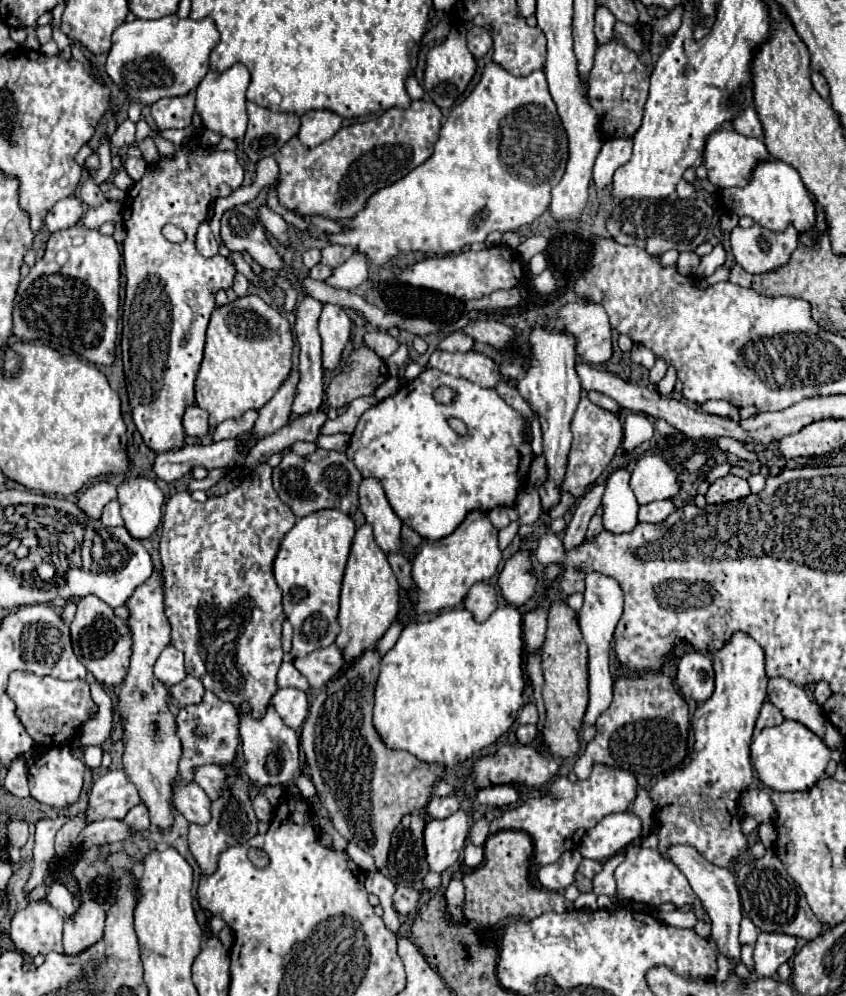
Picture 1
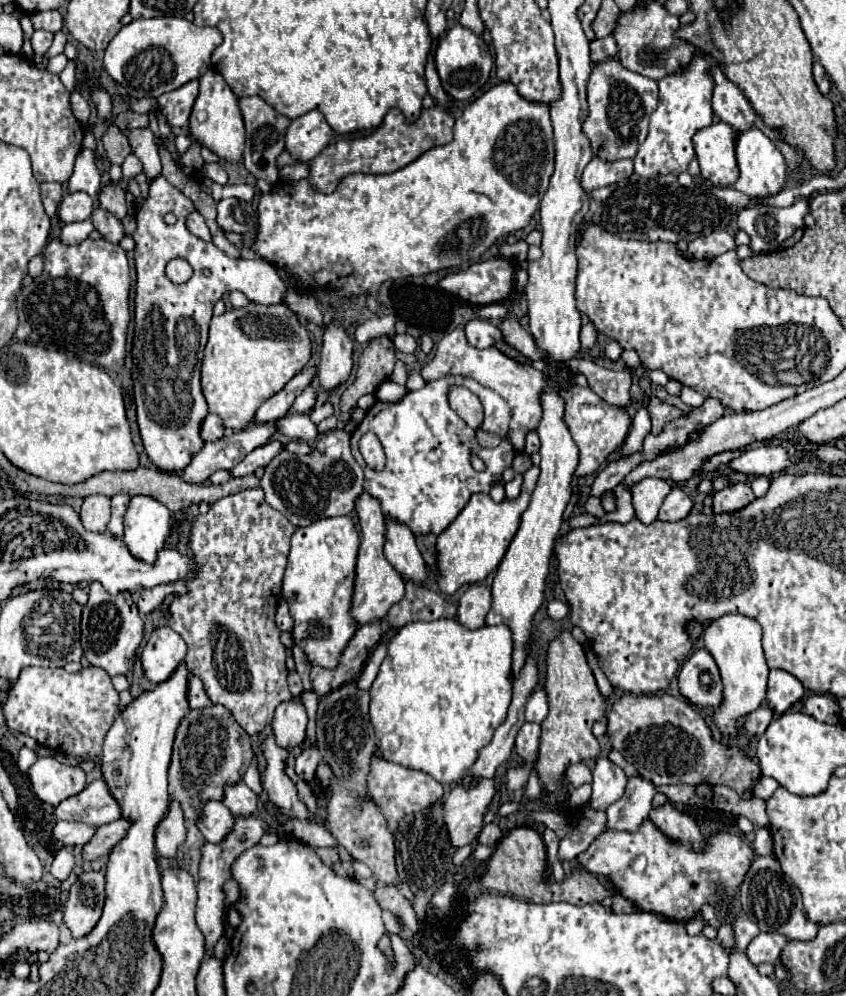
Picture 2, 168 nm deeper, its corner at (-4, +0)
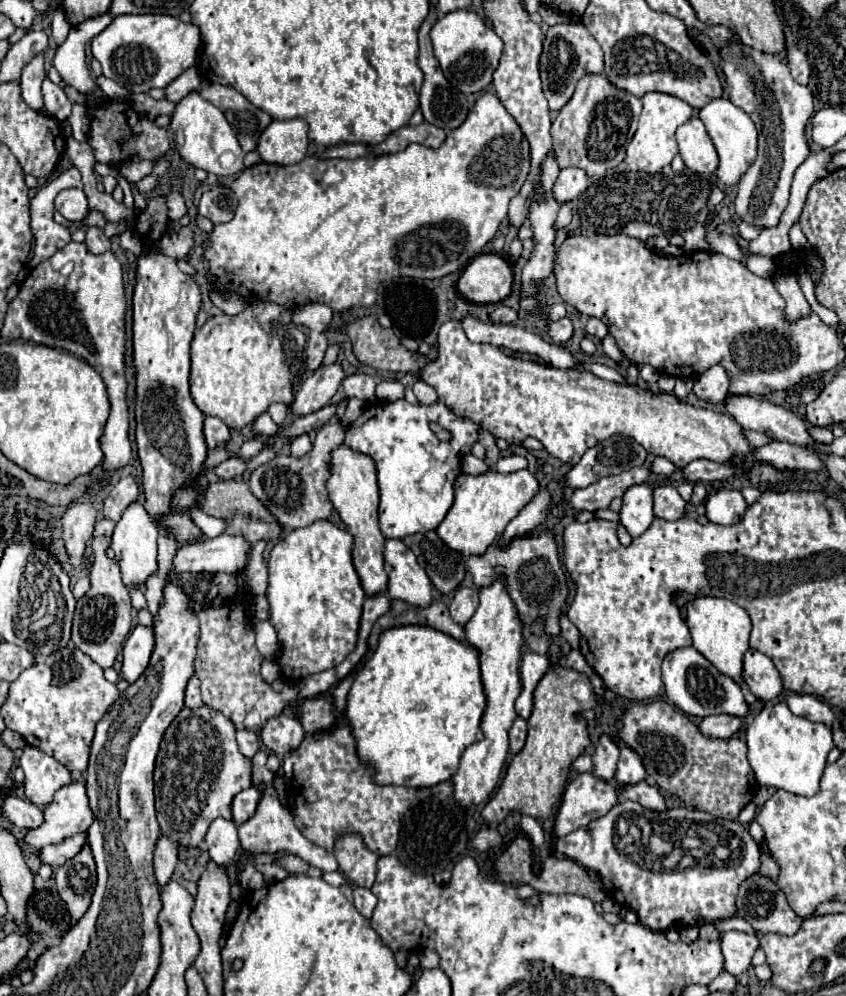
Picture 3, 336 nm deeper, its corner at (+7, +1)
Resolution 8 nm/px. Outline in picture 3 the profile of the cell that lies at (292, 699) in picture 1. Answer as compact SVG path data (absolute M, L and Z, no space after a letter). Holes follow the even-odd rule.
M285 714L269 718L261 730L263 746L277 756L285 756L285 754L293 752L301 744L303 736L305 736L305 732L301 728L301 722L297 718L285 716Z

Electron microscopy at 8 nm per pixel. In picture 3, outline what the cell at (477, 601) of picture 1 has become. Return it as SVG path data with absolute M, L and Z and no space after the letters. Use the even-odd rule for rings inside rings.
M465 586L457 588L455 598L453 598L451 606L449 606L451 618L453 618L457 624L465 626L465 624L469 622L469 618L471 618L473 612L477 610L477 596L479 596L479 590L475 590L475 588L465 588Z

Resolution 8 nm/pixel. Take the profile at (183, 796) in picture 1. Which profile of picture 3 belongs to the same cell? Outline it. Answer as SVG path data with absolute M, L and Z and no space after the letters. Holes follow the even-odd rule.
M225 818L213 820L205 834L205 846L209 850L211 860L215 860L221 866L227 866L229 862L235 860L239 852L237 826Z

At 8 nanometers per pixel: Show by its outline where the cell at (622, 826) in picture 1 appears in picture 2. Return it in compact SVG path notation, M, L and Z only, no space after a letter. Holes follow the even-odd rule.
M640 775L630 777L624 795L606 809L608 829L624 829L624 831L638 829L638 827L640 827L640 821L644 821L644 817L648 817L648 809L652 809L652 799L654 799L654 795L656 795L656 785L654 785L652 781L648 781L648 779L640 777Z

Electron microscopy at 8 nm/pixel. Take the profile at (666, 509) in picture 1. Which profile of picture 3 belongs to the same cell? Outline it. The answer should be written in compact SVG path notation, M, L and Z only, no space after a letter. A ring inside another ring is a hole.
M671 484L655 488L655 516L663 520L679 520L685 512L685 500Z

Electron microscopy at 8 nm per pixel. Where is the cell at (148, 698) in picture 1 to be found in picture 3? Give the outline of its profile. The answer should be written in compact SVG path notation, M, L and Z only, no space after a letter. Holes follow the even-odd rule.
M161 834L157 840L157 846L155 846L155 856L153 856L155 878L157 878L159 886L163 886L171 880L175 864L177 864L177 846L165 834Z

